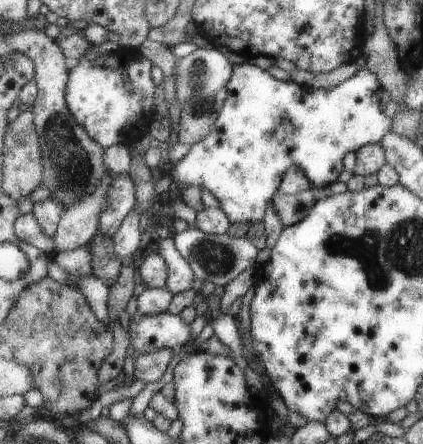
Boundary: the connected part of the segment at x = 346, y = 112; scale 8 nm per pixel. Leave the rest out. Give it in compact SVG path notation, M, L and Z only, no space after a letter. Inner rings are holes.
M258 62L235 65L227 85L227 98L215 116L208 135L190 147L189 153L175 165L170 165L173 190L182 192L188 185L207 188L217 199L231 224L263 223L263 213L278 191L284 173L290 165L296 165L309 179L311 189L326 188L339 179L343 171L343 157L350 151L380 142L392 129L392 119L382 110L383 85L375 72L361 68L334 89L316 89L296 84L293 80L283 82L262 69Z

